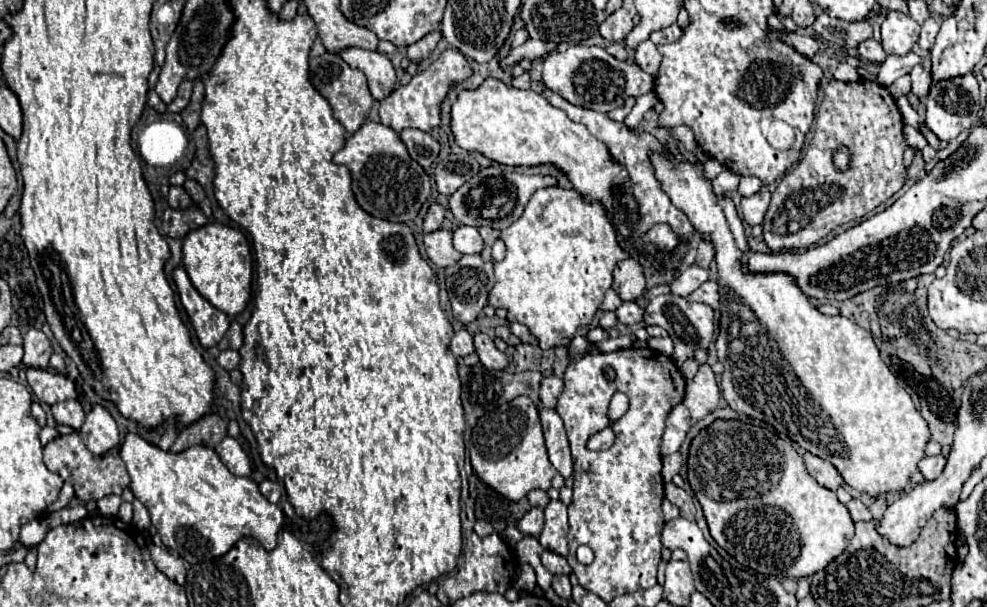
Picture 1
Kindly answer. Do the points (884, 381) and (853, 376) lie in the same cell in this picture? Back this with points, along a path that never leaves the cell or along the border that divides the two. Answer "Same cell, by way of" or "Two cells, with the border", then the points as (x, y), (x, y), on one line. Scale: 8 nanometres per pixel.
Same cell, by way of (862, 374)

